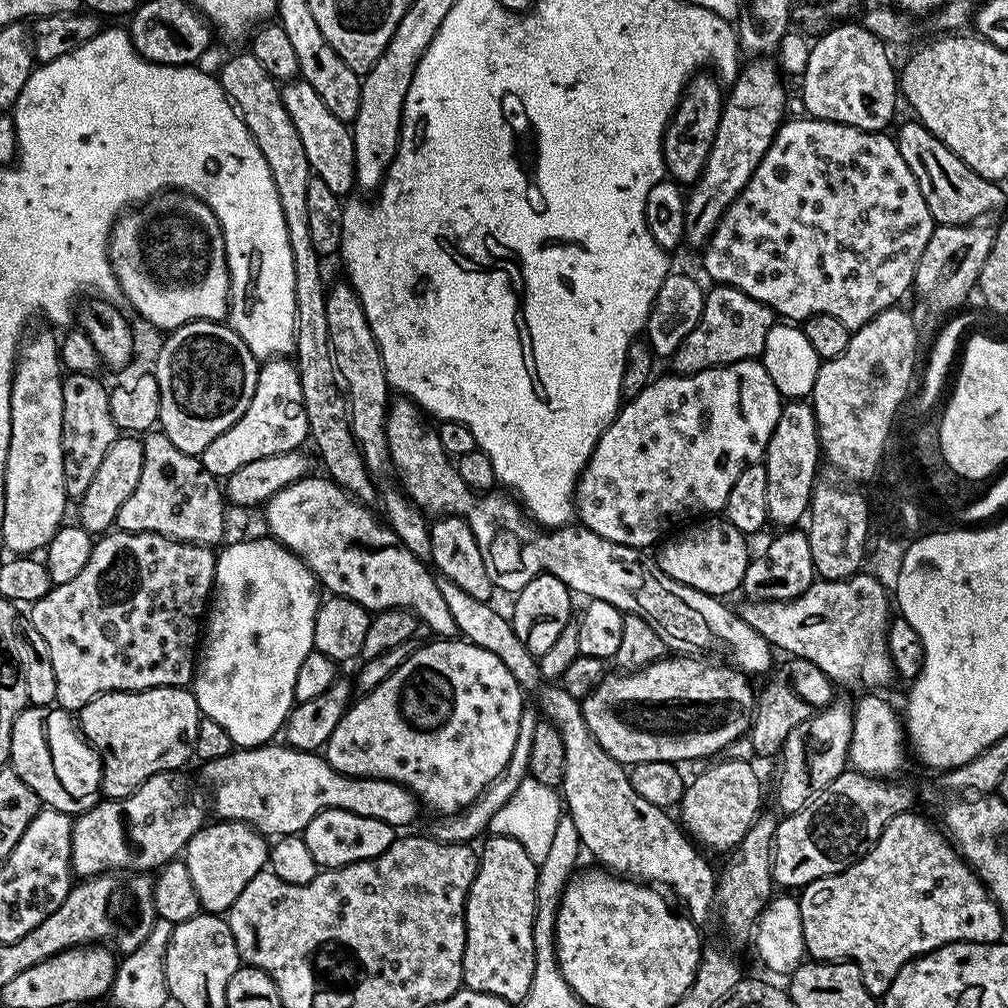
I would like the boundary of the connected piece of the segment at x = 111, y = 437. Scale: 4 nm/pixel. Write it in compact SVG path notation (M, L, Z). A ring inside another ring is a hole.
M73 372L64 376L62 386L62 442L64 443L64 485L69 497L78 500L106 456L106 450L117 438L118 429L110 414L109 389L104 388L101 377L86 372Z

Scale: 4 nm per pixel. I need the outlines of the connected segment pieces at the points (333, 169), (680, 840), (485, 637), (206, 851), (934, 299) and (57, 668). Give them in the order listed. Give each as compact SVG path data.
M302 78L285 83L280 89L280 97L290 118L294 118L294 127L298 130L298 135L302 137L302 147L306 149L306 158L310 158L314 175L322 178L322 182L326 182L326 186L329 190L334 190L336 196L347 197L349 195L347 192L356 188L354 142L349 125L334 118L334 114L326 110L322 98L318 98L314 86L310 86Z
M544 686L548 688L544 688L540 692L540 708L539 711L543 713L545 712L547 719L551 721L551 723L555 724L556 729L560 732L560 737L562 738L562 746L566 746L566 774L564 775L564 783L562 785L562 800L566 805L566 814L571 818L574 822L574 826L578 830L578 838L580 839L583 851L585 853L588 852L593 856L595 863L597 865L603 866L607 871L623 877L631 878L637 882L643 882L649 886L655 886L660 890L667 890L673 892L674 895L680 899L679 907L683 909L686 913L689 920L692 921L693 924L697 926L704 926L704 923L708 920L708 915L713 915L714 905L717 903L716 899L716 886L718 883L718 872L717 869L712 869L712 864L707 860L706 857L703 856L705 853L701 851L699 847L689 837L686 835L683 827L675 819L672 820L667 811L663 808L659 808L658 806L654 806L654 802L646 802L646 798L642 798L642 794L638 794L638 790L634 790L634 786L630 782L630 778L628 777L629 769L625 767L625 765L619 764L614 758L610 758L610 754L606 754L606 750L602 750L602 746L598 746L598 742L594 738L594 734L590 734L590 726L586 726L586 718L582 714L582 710L580 709L580 701L575 700L574 698L570 698L570 694L566 694L566 690L562 686Z
M437 575L436 581L438 590L442 590L442 598L446 598L446 606L450 606L450 614L454 614L454 626L457 633L469 644L482 646L482 650L490 650L490 654L498 654L506 670L514 674L521 689L529 690L528 688L534 687L536 680L541 679L540 665L537 657L532 656L530 650L526 650L526 646L522 646L518 634L514 634L511 619L505 613L503 616L498 609L491 608L493 605L489 601L479 600L473 598L471 594L466 594L466 590L462 590L455 582L450 582L450 578Z
M220 820L215 823L205 823L204 827L198 830L198 834L194 834L194 838L190 838L190 842L184 847L182 859L186 870L190 870L194 890L198 890L198 902L201 909L208 914L224 914L234 906L238 894L242 894L242 890L246 890L250 878L265 871L270 844L265 836L249 824L243 824L237 820Z
M977 222L933 227L930 242L926 242L922 258L918 258L914 281L914 292L920 295L921 302L930 311L955 313L960 308L959 304L967 298L968 291L979 285L982 266L986 266L986 254L990 254L990 246L996 237L995 231L986 225Z
M115 531L99 539L92 547L92 556L87 565L82 568L78 578L68 583L55 585L42 598L35 601L29 609L28 619L42 634L46 646L50 649L50 662L54 662L54 678L58 682L56 704L65 712L79 713L81 708L96 696L107 692L141 692L147 688L182 688L191 685L198 663L198 645L201 643L202 621L206 616L206 609L210 604L210 597L216 583L217 553L211 547L202 544L184 544L181 540L172 540L168 536L153 532L122 532Z

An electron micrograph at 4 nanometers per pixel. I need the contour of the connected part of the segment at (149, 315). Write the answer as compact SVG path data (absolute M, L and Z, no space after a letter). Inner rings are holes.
M161 192L120 215L108 236L108 260L112 263L112 273L120 284L123 299L128 299L136 307L137 314L156 328L181 328L191 320L220 322L229 315L232 283L224 249L224 231L210 206L188 192Z

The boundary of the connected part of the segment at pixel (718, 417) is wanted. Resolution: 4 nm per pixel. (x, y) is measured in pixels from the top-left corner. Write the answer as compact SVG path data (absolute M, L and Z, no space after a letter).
M759 359L740 360L737 364L725 364L722 368L707 368L701 372L693 372L691 374L671 375L657 375L649 381L648 385L636 398L627 401L617 411L616 417L609 422L608 429L598 438L598 442L588 459L588 465L584 467L580 481L576 484L574 512L578 517L579 523L585 528L594 530L594 534L598 534L610 542L618 542L631 548L648 550L648 547L663 532L669 531L668 533L671 533L673 529L683 525L685 522L692 522L697 518L704 518L709 514L719 513L723 509L724 503L730 498L730 490L734 490L734 482L738 482L738 474L742 474L742 470L747 464L758 464L763 461L764 452L767 450L770 438L774 434L774 426L778 426L782 397L780 391L774 386L774 382L770 382L770 374L766 374L764 365Z

